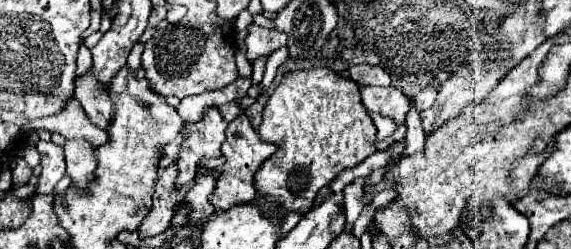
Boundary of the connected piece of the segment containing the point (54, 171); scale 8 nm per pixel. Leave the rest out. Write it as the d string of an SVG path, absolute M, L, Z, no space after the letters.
M39 140L35 146L39 150L39 154L41 154L41 176L39 176L37 190L25 198L27 204L33 204L33 196L53 194L57 182L65 176L63 148L53 144L53 142L43 142L43 140Z

